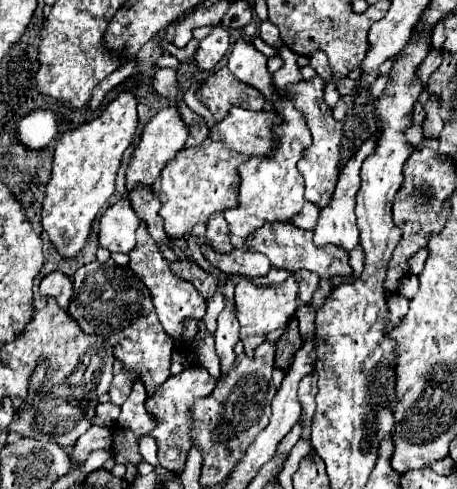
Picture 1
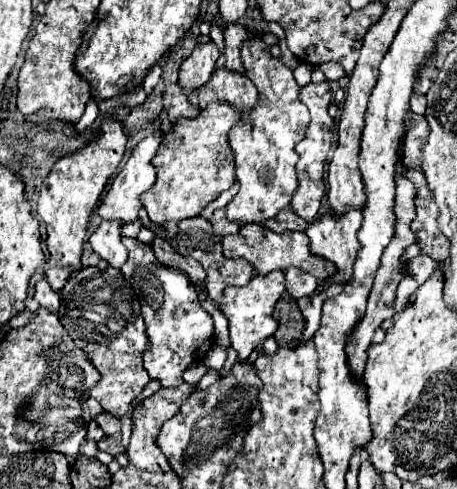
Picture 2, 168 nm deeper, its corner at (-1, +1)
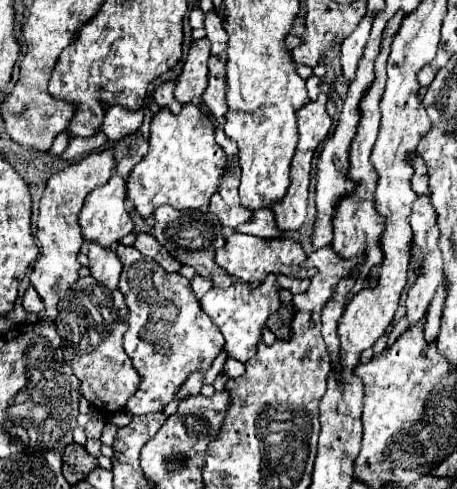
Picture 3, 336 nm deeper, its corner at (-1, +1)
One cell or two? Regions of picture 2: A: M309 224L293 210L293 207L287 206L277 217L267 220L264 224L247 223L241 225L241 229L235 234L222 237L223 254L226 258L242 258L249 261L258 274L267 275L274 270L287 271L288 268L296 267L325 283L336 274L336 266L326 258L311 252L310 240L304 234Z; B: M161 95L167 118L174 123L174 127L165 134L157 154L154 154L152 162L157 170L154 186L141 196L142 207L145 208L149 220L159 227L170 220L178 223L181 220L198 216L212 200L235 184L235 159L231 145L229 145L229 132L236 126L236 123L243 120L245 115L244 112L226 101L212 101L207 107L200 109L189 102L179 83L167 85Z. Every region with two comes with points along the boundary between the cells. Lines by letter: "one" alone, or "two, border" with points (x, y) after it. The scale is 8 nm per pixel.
A: two, border (264, 224), (266, 228), (270, 228), (278, 233), (288, 230), (304, 232)
B: two, border (201, 109), (195, 117), (180, 117), (174, 123)

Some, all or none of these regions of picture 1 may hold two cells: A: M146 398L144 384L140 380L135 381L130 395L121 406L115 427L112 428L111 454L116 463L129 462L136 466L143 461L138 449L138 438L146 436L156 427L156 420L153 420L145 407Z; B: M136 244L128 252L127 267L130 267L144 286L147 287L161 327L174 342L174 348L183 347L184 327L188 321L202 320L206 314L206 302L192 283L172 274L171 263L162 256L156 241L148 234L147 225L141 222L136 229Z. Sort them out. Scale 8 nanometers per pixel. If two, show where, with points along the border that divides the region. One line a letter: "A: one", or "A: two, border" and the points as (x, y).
A: one
B: one

